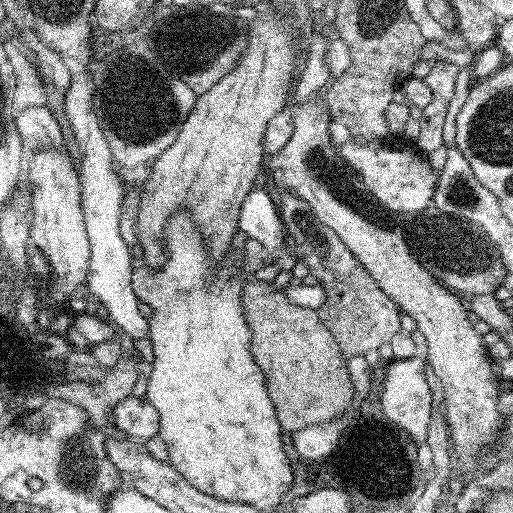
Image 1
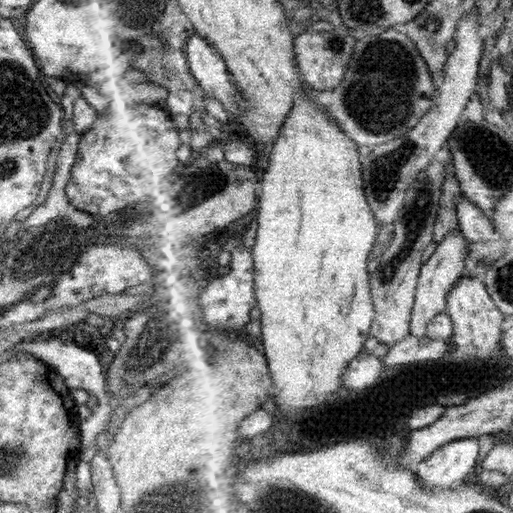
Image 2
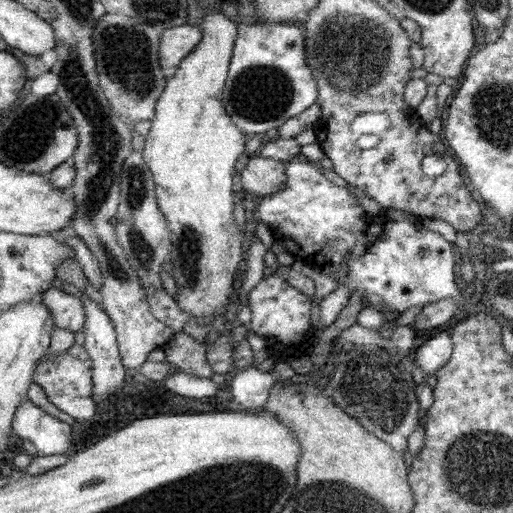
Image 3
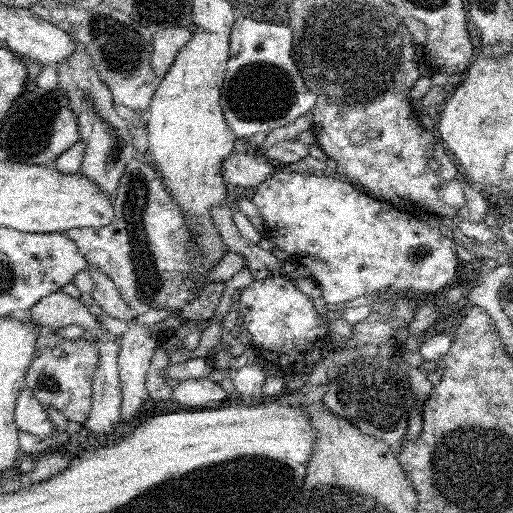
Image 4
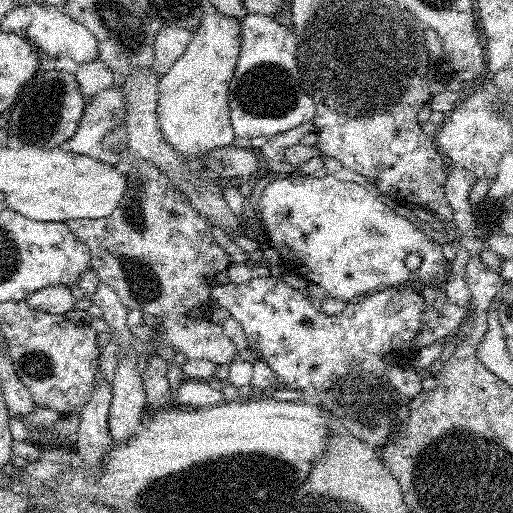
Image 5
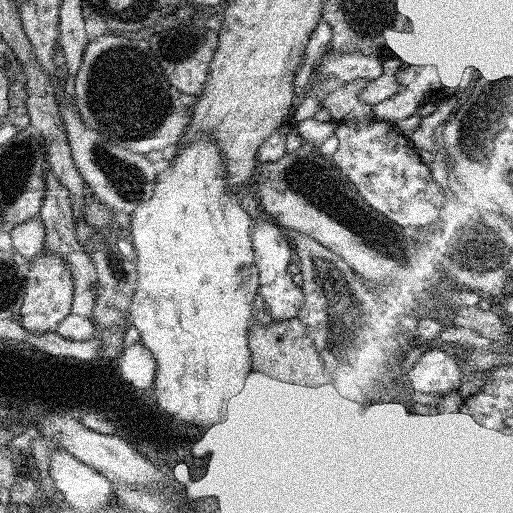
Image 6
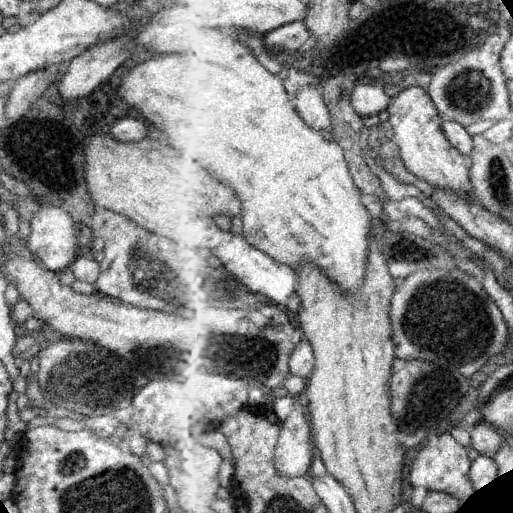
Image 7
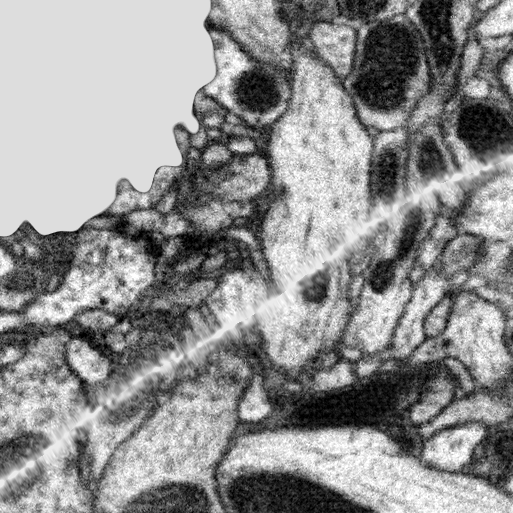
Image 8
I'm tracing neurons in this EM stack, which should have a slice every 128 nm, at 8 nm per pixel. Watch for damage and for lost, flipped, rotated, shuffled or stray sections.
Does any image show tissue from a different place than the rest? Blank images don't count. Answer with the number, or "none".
none

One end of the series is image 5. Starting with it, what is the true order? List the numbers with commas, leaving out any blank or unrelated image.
5, 4, 3, 8, 2, 6, 7, 1

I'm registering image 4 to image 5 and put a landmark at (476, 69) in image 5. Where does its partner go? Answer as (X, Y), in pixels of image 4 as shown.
(467, 59)

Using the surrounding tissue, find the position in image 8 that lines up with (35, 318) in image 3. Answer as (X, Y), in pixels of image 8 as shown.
(470, 322)

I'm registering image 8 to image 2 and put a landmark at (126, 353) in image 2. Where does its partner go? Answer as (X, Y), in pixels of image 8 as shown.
(136, 359)

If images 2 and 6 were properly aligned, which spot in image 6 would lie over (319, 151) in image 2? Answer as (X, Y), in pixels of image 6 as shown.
(190, 151)

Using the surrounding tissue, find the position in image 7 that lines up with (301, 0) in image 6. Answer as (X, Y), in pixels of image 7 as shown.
(353, 498)

